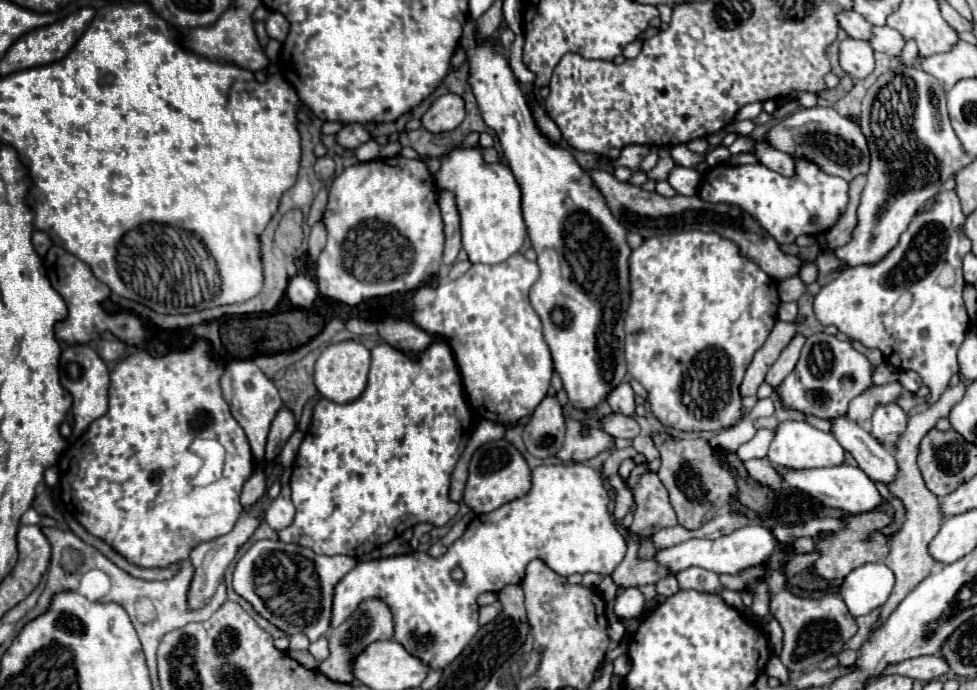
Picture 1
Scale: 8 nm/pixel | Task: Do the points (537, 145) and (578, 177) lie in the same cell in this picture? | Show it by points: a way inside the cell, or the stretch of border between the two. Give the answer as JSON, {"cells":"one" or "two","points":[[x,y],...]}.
{"cells":"one","points":[[559,162]]}

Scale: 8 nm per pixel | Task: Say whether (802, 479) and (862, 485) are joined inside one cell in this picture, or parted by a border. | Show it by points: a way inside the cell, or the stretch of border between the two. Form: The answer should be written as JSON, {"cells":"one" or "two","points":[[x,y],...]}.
{"cells":"one","points":[[843,494]]}

